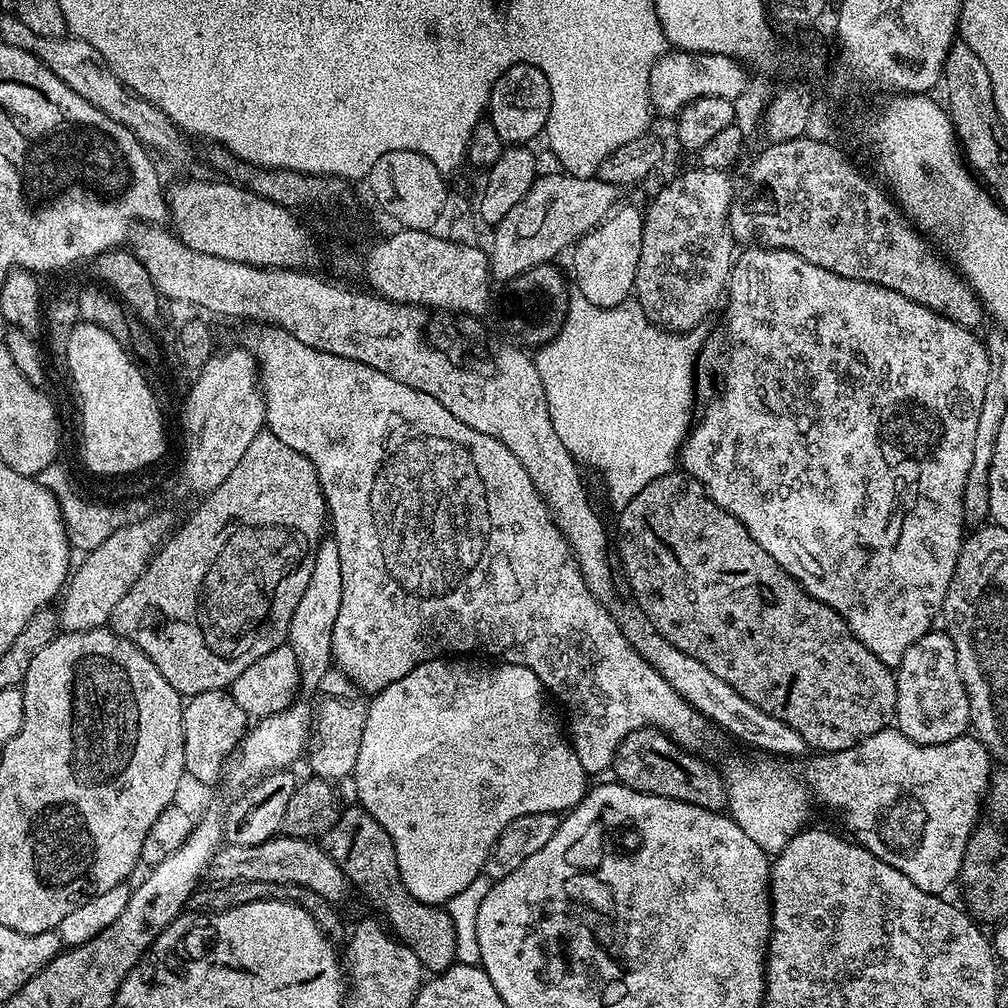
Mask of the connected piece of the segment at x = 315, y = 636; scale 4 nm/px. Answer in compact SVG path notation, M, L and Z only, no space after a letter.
M325 538L314 558L314 571L310 574L310 583L306 585L306 594L298 601L294 618L290 618L286 643L294 650L298 658L300 682L305 689L314 690L322 682L322 674L333 667L332 635L334 621L338 618L338 606L342 606L342 558L338 558L338 546L335 539Z

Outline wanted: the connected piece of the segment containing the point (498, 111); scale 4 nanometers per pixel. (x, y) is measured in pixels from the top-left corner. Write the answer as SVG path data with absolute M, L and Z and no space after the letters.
M515 64L510 66L494 82L492 93L486 109L487 119L491 120L498 138L508 146L524 146L536 135L543 133L548 127L550 114L550 82L546 82L546 74L538 70L538 66Z

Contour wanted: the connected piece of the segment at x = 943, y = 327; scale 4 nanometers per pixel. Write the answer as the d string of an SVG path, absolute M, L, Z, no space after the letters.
M748 246L744 253L735 257L732 274L728 277L728 287L726 289L726 305L728 309L724 312L724 340L703 341L700 355L696 357L696 386L701 393L720 392L704 408L704 413L699 413L698 423L689 431L687 440L684 441L682 449L682 468L688 475L692 476L707 490L708 496L722 510L734 514L746 530L750 530L750 538L782 566L797 580L801 586L816 600L821 600L826 606L830 606L839 616L847 622L849 630L853 636L859 640L870 654L874 654L886 665L887 668L897 669L910 646L918 642L927 632L933 631L932 624L941 615L946 598L946 590L950 586L950 578L954 578L956 563L960 557L960 548L966 539L966 525L964 523L964 510L962 500L964 498L964 487L966 486L966 476L970 474L970 462L974 462L974 434L978 431L978 418L982 415L982 398L986 398L986 374L990 374L990 362L988 361L988 350L983 339L976 337L977 333L970 328L964 328L961 324L950 322L945 316L938 315L934 310L906 298L889 288L883 288L870 282L862 282L854 278L842 278L825 268L814 266L806 262L806 258L799 256L797 252L791 252L785 248L765 248L763 246Z

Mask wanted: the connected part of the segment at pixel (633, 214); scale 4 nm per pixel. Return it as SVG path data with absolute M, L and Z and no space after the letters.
M621 205L599 227L576 242L571 253L575 287L587 301L603 308L613 308L631 297L635 289L643 233L643 211L634 206Z

